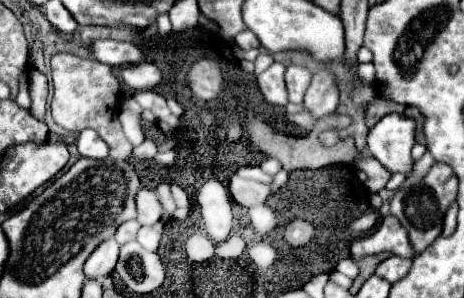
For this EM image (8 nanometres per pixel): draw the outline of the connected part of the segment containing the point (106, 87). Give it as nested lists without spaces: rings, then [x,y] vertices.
[[[55,54],[51,58],[51,76],[53,76],[53,102],[51,102],[51,116],[55,124],[69,132],[81,132],[85,128],[93,128],[111,148],[111,158],[129,158],[131,144],[123,136],[121,124],[117,119],[119,113],[119,80],[115,78],[113,70],[101,62],[85,60],[73,54]]]

